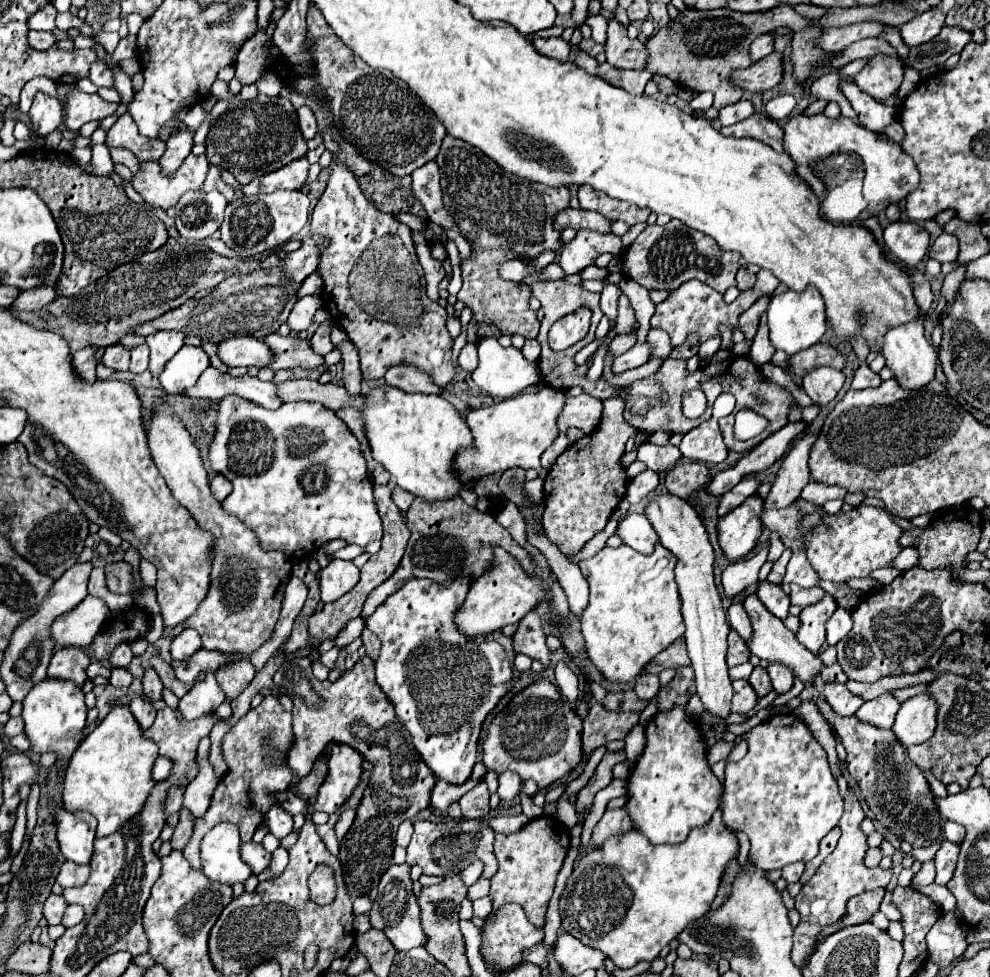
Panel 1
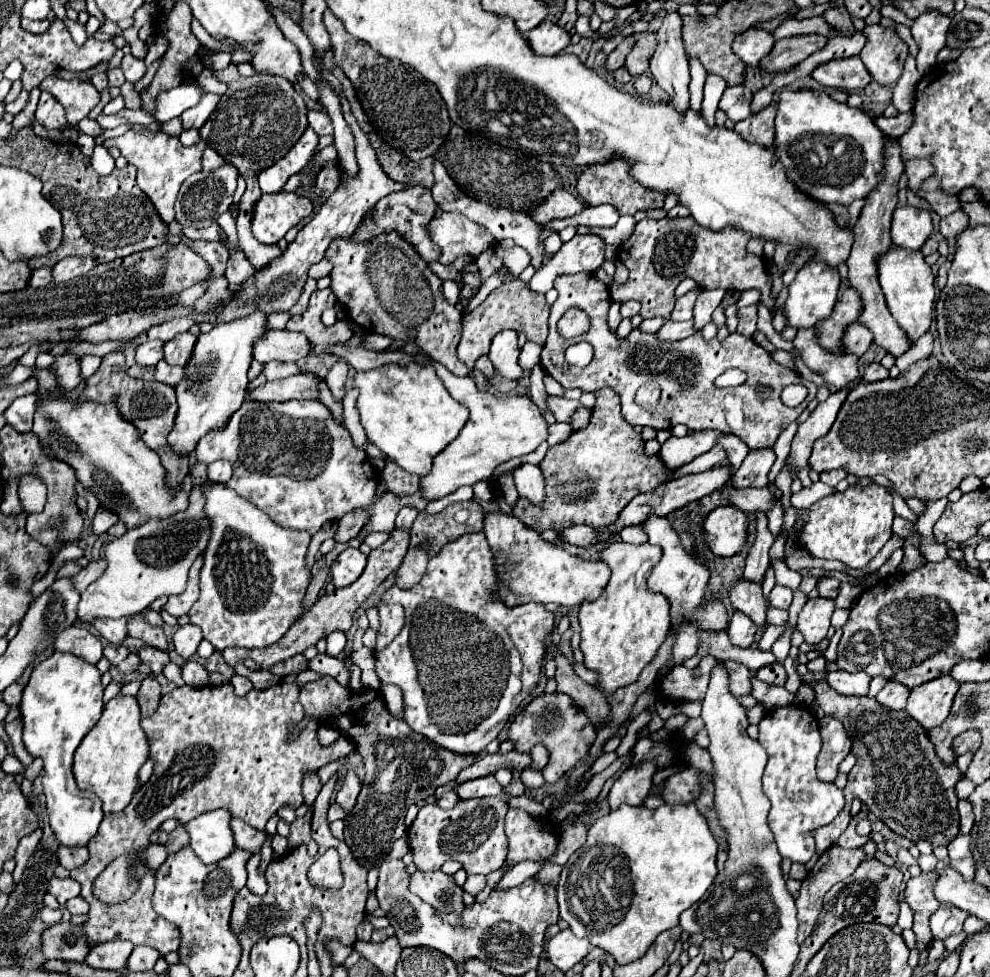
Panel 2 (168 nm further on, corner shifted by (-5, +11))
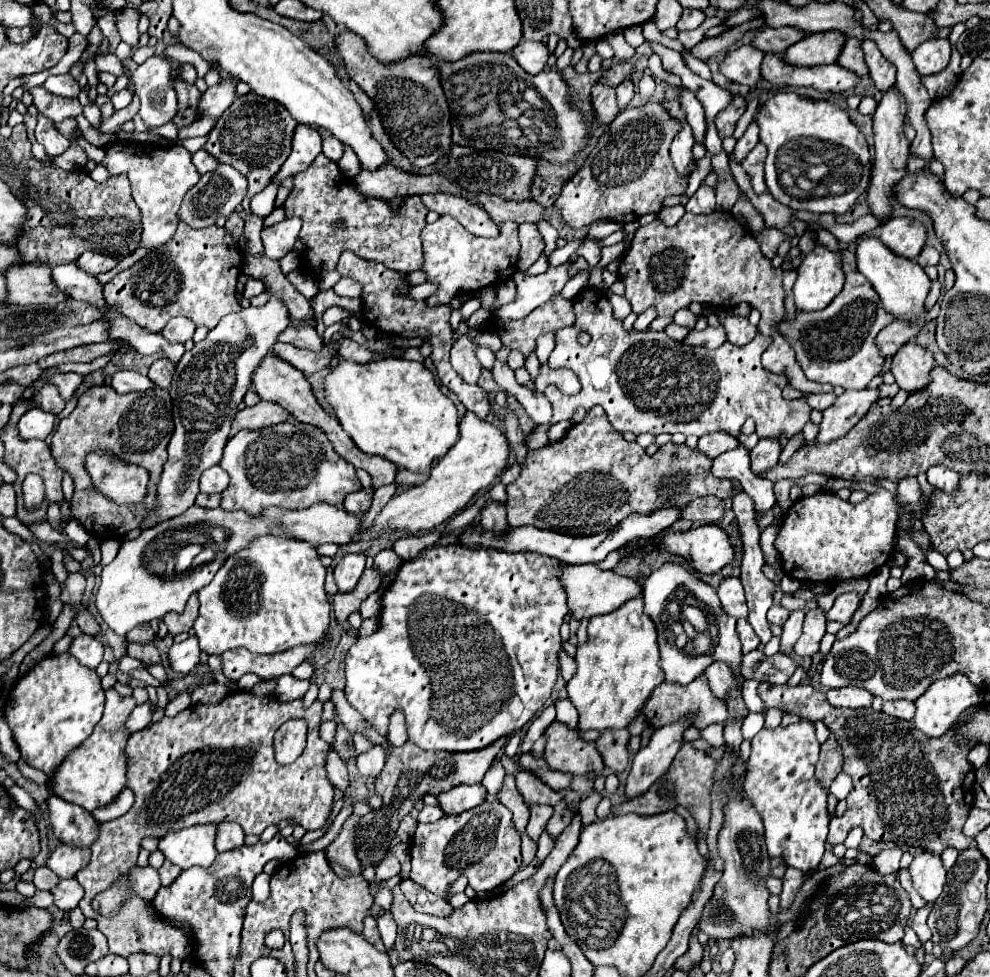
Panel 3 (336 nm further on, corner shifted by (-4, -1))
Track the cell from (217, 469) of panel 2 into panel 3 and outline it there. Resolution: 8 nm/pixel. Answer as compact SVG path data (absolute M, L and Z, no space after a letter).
M212 466L208 468L202 478L200 478L200 490L206 492L206 494L212 494L212 492L222 492L226 486L228 486L228 474L220 468L220 466Z

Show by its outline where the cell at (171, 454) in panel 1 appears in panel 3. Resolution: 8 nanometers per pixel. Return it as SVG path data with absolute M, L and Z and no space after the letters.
M272 534L252 538L246 548L228 556L212 582L198 592L200 614L192 630L200 640L200 650L206 654L224 654L232 648L246 648L254 654L274 654L298 644L318 642L318 646L322 646L330 624L330 602L324 590L324 576L326 568L320 564L312 544Z

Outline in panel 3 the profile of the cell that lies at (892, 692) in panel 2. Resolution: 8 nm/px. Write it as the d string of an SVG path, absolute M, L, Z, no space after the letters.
M884 702L882 712L894 716L894 718L902 718L902 720L912 720L914 718L914 702Z

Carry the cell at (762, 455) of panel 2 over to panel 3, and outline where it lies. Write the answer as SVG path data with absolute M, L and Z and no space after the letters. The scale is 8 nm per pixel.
M760 440L754 450L750 452L752 460L752 472L754 474L766 474L770 468L778 464L780 456L780 444L778 440Z

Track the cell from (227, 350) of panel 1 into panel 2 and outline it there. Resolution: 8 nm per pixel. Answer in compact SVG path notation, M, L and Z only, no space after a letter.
M269 330L261 342L255 344L253 356L257 362L267 364L271 360L297 362L311 352L309 340L301 332L289 330Z

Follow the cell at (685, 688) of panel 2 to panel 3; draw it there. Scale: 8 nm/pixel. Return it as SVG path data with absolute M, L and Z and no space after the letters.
M700 674L700 676L694 678L694 682L690 682L686 686L668 684L668 682L656 686L648 704L644 706L644 716L646 716L646 720L652 728L662 728L668 722L678 722L678 720L684 720L684 718L692 718L692 726L702 730L710 724L722 724L724 726L728 722L728 704L720 702L712 694L706 674Z

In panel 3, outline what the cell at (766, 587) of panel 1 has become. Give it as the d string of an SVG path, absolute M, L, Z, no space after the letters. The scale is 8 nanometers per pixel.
M774 604L774 606L768 610L768 622L778 624L778 626L782 626L782 624L788 620L788 616L790 616L790 610L786 610L786 608L780 606L780 604Z

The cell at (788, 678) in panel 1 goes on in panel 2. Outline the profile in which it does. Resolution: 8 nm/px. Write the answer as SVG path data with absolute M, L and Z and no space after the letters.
M787 622L785 628L787 628L787 630L775 640L775 644L773 644L773 648L771 648L771 652L777 656L777 662L779 662L779 664L783 664L783 660L787 658L789 646L791 646L791 634L795 632L795 626L793 626L791 622Z

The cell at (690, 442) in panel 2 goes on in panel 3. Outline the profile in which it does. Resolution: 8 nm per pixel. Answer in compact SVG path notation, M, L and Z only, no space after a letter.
M724 432L704 434L698 442L698 450L702 454L706 454L708 458L716 458L728 450L736 450L738 446L740 446L740 442L736 438L732 438L730 434L724 434Z

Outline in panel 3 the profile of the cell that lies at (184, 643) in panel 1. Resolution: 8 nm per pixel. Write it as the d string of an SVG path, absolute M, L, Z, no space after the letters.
M190 634L184 642L172 644L168 650L168 660L172 670L180 674L188 674L194 670L194 666L200 662L200 648L198 648L198 638Z

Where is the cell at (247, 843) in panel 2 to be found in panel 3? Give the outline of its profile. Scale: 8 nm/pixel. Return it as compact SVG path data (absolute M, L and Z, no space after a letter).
M222 822L218 824L218 836L216 836L216 850L218 852L228 852L234 848L244 846L244 832L236 824Z

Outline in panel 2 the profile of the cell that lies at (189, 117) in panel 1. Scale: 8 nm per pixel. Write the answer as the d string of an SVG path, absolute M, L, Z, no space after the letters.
M196 83L181 84L171 90L161 90L161 94L157 94L153 118L163 124L175 116L181 116L187 108L199 102L202 92L203 88Z

